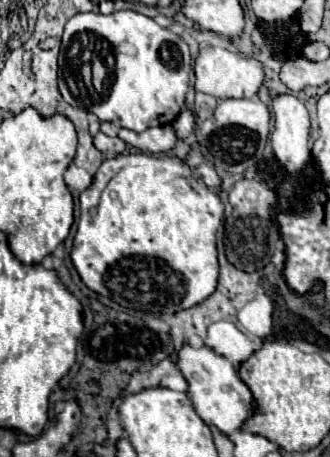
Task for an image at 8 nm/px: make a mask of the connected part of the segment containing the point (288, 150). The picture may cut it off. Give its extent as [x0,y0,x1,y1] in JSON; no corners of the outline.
[270,94,310,174]

